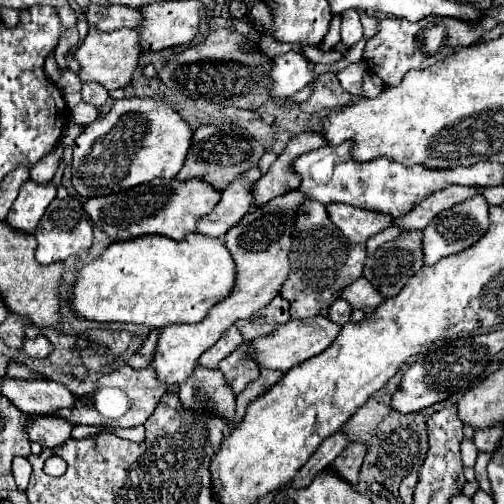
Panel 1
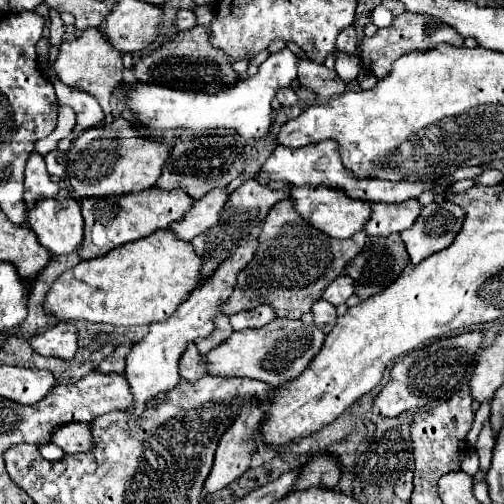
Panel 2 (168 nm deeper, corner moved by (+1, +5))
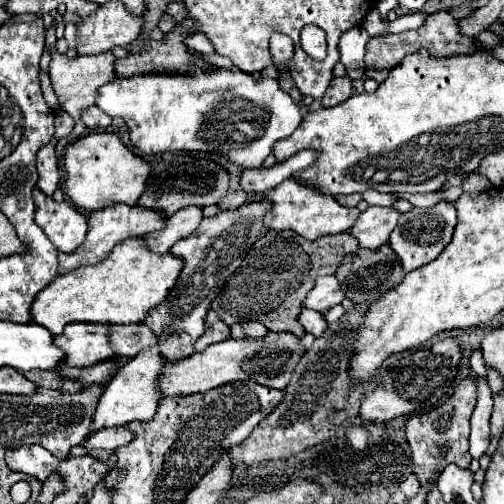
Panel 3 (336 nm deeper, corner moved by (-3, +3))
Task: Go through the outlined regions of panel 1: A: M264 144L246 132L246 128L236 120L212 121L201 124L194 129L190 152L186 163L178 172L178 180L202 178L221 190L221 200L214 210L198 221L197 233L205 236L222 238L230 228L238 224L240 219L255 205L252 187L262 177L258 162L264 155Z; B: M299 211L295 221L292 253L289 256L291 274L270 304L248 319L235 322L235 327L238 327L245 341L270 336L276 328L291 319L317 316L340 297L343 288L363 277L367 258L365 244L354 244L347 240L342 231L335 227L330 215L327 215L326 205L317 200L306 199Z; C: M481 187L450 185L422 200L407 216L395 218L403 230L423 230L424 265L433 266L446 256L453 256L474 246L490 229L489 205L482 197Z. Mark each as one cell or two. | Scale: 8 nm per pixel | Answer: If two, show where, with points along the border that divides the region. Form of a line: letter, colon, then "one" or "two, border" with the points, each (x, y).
A: two, border (256, 165), (243, 171), (221, 191)
B: two, border (278, 295), (288, 304), (291, 318)
C: two, border (479, 195), (473, 195), (460, 203), (455, 203), (451, 207), (443, 209), (422, 229)

